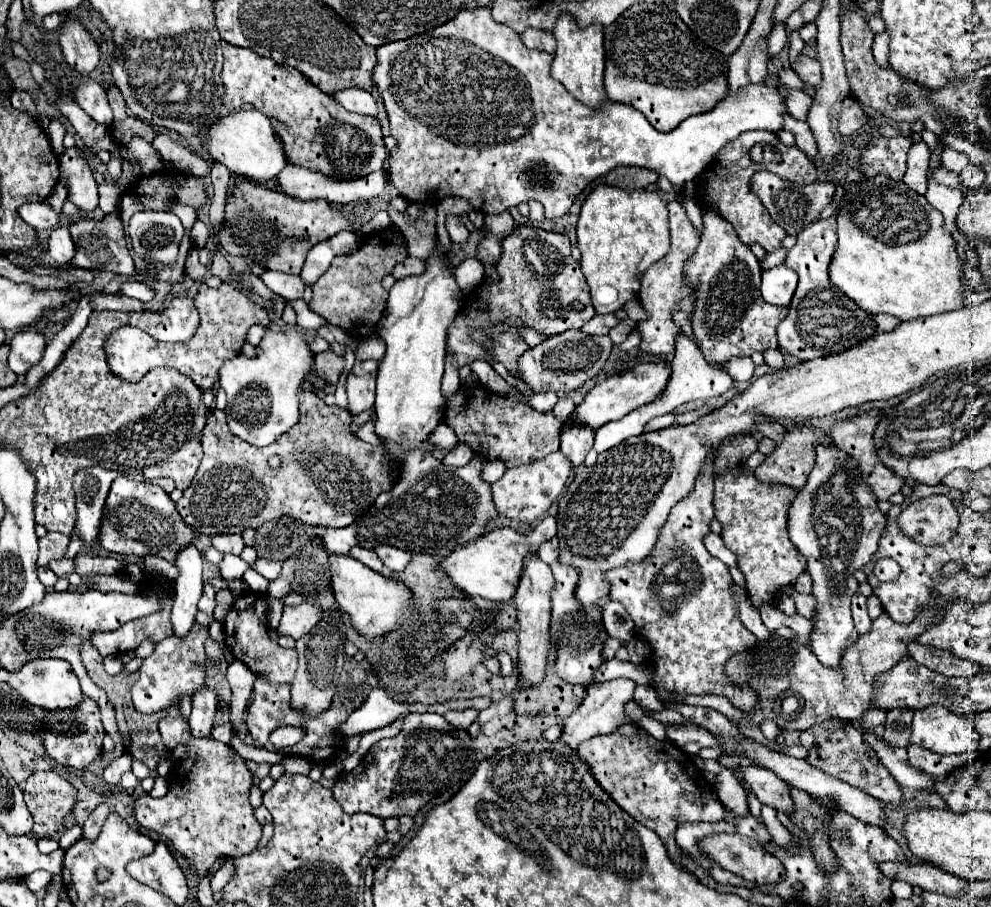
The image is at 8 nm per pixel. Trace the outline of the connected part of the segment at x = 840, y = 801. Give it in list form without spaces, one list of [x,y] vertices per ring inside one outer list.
[[[744,739],[740,753],[742,753],[744,757],[754,759],[756,765],[774,771],[774,773],[776,773],[780,779],[784,779],[790,787],[798,787],[798,789],[802,789],[802,791],[814,795],[814,797],[834,801],[838,807],[842,807],[842,811],[854,815],[856,819],[862,819],[864,823],[878,825],[878,827],[884,825],[884,813],[882,813],[882,807],[880,807],[880,801],[878,801],[878,799],[870,797],[868,793],[860,791],[858,787],[852,787],[852,785],[848,785],[848,783],[844,783],[844,781],[840,781],[840,779],[834,779],[834,777],[826,775],[824,771],[812,767],[808,761],[804,761],[804,759],[796,759],[796,757],[788,757],[788,755],[784,755],[784,753],[774,753],[772,749],[766,749],[764,745],[752,743],[750,739]]]

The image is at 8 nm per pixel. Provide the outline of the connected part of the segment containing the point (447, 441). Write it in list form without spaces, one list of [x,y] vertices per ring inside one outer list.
[[[440,423],[432,431],[432,435],[428,437],[428,441],[430,441],[430,449],[432,451],[452,451],[456,447],[456,443],[458,443],[456,433],[446,423]]]

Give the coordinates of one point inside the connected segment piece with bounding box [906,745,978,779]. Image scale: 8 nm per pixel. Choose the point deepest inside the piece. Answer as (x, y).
(938, 766)

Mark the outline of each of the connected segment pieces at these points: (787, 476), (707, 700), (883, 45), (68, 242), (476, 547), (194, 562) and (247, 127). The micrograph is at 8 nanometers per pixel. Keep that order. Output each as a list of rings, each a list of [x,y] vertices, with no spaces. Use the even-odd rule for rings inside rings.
[[[792,425],[786,431],[786,437],[782,443],[776,445],[774,453],[766,457],[766,461],[754,471],[754,477],[760,479],[762,483],[772,483],[772,485],[786,485],[792,489],[802,489],[806,485],[806,477],[812,471],[814,463],[816,463],[816,451],[814,451],[814,441],[822,441],[822,443],[832,443],[830,435],[824,431],[818,431],[814,427],[804,427],[804,425]]]
[[[702,695],[702,697],[684,697],[684,703],[690,705],[704,705],[710,709],[716,709],[720,715],[724,715],[726,719],[734,721],[736,725],[740,725],[742,721],[742,713],[738,709],[734,709],[724,697],[716,697],[716,695]]]
[[[884,31],[882,35],[876,35],[876,37],[874,37],[872,51],[874,51],[876,63],[878,63],[882,69],[888,69],[890,63],[888,63],[888,33],[886,33],[886,31]]]
[[[56,227],[48,239],[48,255],[58,265],[70,265],[74,259],[74,243],[66,227]]]
[[[544,517],[534,531],[528,535],[520,535],[510,527],[504,529],[494,529],[476,541],[468,543],[466,547],[454,549],[448,557],[442,561],[442,571],[454,581],[458,589],[462,589],[468,595],[478,595],[488,601],[508,601],[514,597],[518,579],[522,577],[522,563],[526,555],[538,553],[540,545],[544,541],[550,541],[556,535],[556,519],[554,517]]]
[[[194,545],[184,547],[176,557],[180,577],[176,579],[174,605],[172,605],[172,629],[176,637],[186,637],[194,625],[198,611],[198,599],[202,597],[202,557]]]
[[[234,111],[218,119],[218,123],[210,123],[204,131],[206,137],[206,151],[214,161],[220,161],[222,165],[228,167],[230,173],[250,177],[256,181],[262,179],[276,179],[278,173],[288,165],[286,155],[282,145],[276,141],[276,133],[272,129],[270,119],[256,111]]]

